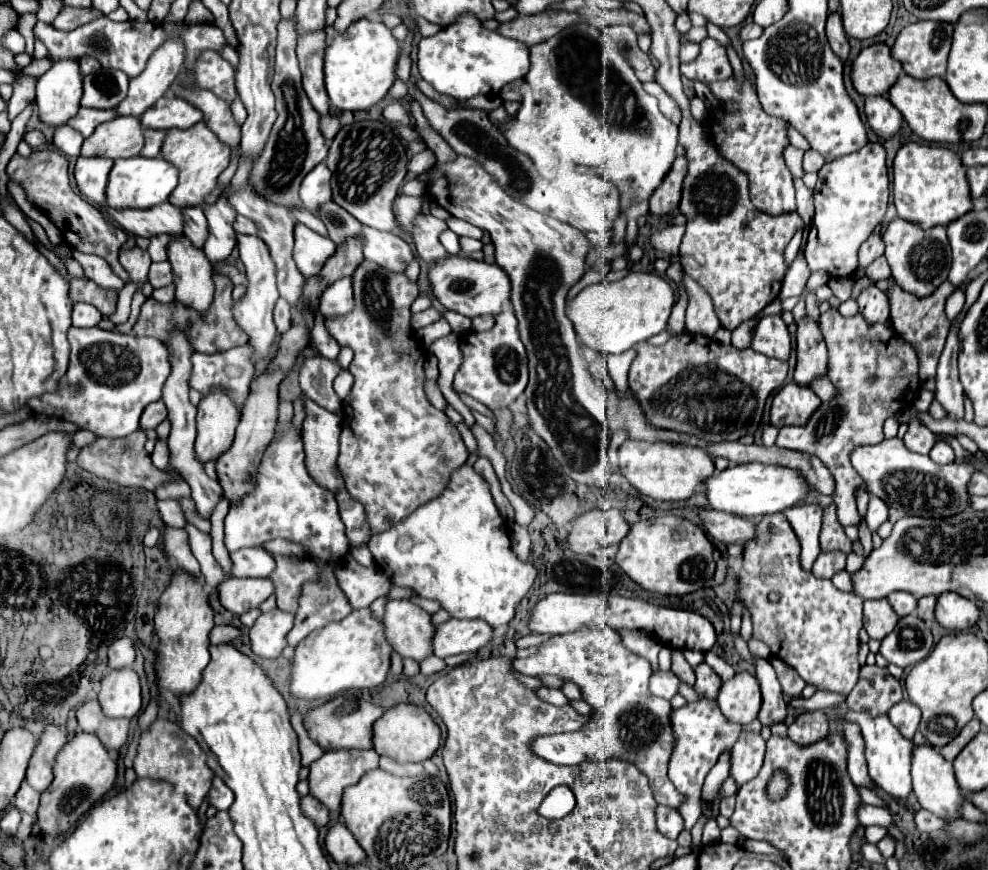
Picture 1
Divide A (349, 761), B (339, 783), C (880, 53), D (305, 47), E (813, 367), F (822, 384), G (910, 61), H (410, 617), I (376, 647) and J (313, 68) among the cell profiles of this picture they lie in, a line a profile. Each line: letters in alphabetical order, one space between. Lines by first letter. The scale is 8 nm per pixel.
A B
C
D J
E
F
G
H
I

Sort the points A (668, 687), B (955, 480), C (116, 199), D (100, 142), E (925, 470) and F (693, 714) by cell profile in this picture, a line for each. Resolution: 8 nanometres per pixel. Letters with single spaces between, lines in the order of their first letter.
A
B E
C
D
F

